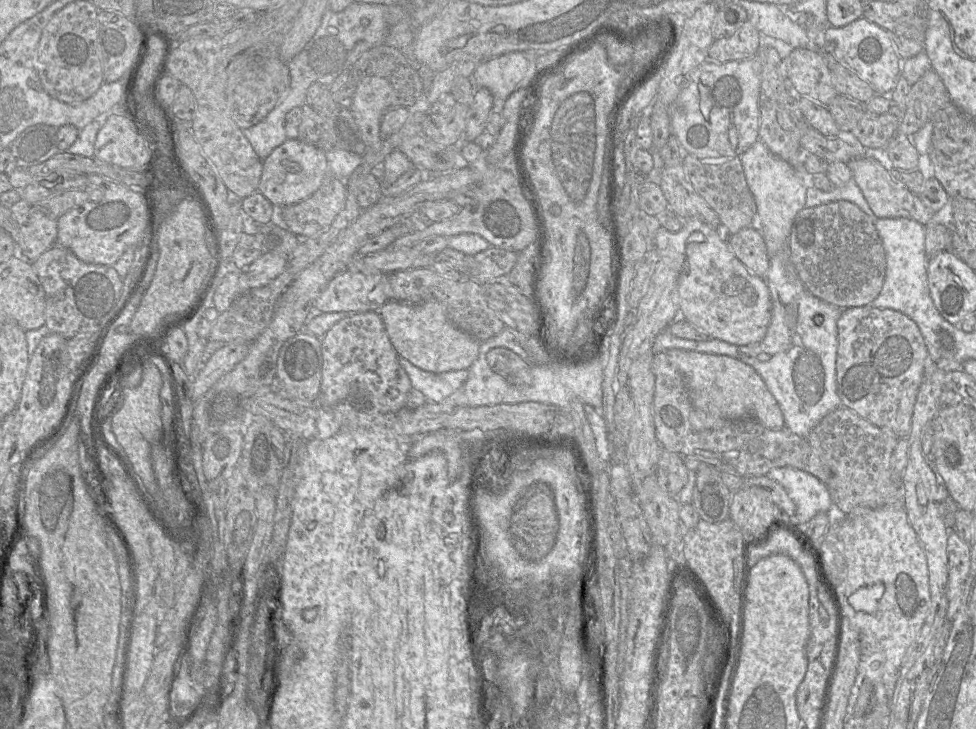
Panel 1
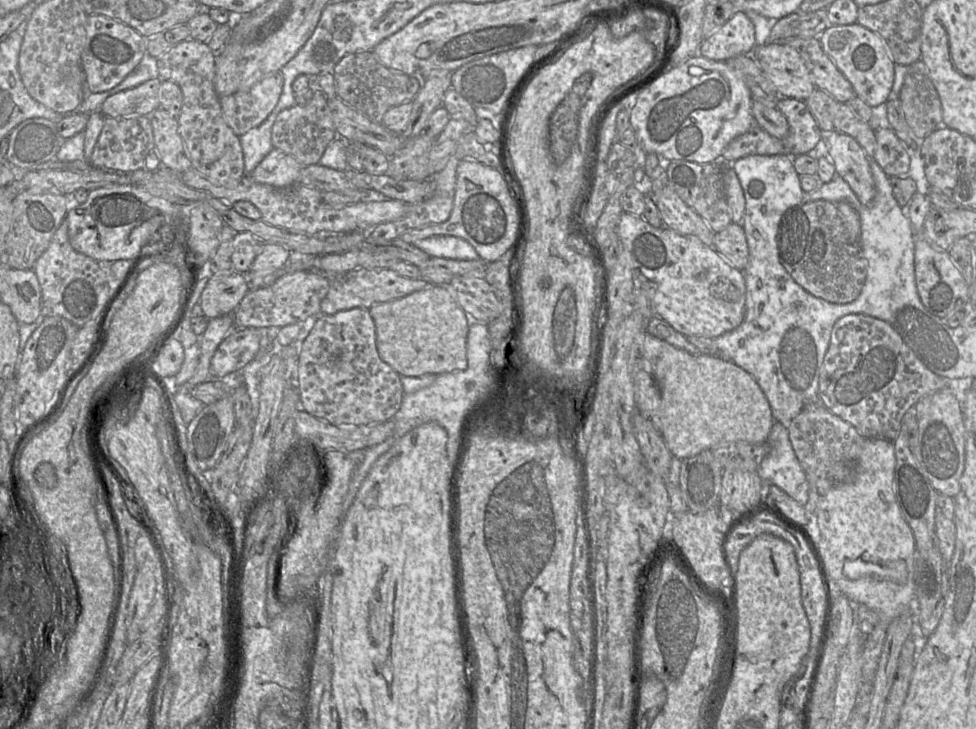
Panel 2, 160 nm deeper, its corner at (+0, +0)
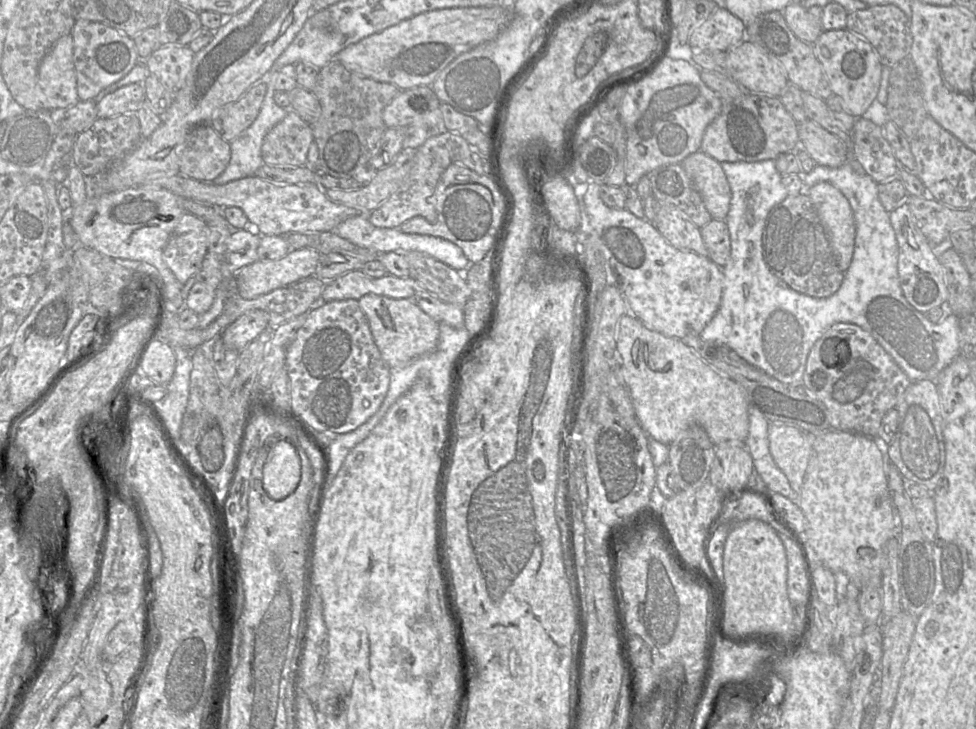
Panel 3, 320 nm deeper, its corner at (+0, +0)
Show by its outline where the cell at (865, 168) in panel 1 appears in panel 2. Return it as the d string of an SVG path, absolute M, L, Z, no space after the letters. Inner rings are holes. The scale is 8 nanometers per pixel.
M832 130L823 132L825 153L862 204L869 204L876 195L869 158L859 143L851 136Z

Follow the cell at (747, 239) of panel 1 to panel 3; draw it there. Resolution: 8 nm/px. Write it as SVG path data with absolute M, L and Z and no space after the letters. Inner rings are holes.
M712 219L700 228L708 250L708 257L719 267L724 267L731 255L730 233L725 220Z

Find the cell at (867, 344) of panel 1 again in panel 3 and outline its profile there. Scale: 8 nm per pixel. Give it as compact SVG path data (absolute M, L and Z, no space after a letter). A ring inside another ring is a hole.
M839 322L810 349L802 383L825 405L831 429L877 437L883 416L897 406L911 380L869 332Z

